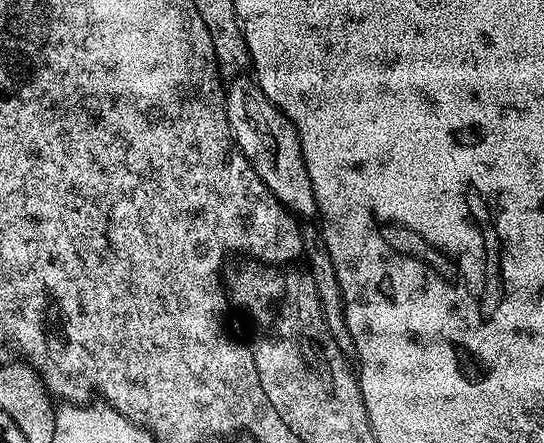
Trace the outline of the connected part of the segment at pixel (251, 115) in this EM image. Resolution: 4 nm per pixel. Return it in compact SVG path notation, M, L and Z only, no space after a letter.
M240 78L226 89L227 117L235 145L245 154L253 170L265 182L265 186L292 216L314 217L319 211L313 194L313 182L309 182L309 170L301 154L301 142L293 122L259 89L251 78Z

